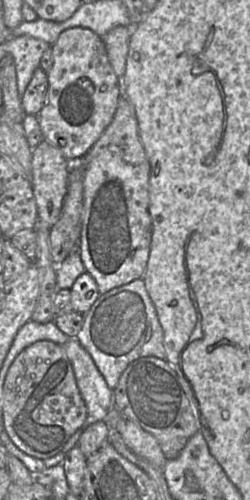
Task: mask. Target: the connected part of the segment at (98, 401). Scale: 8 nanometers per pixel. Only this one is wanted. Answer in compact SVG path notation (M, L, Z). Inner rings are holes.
M76 337L70 338L62 347L71 362L77 387L87 409L83 425L67 440L61 450L66 454L77 445L81 434L88 426L102 420L108 420L109 423L113 391L107 386L92 357Z

